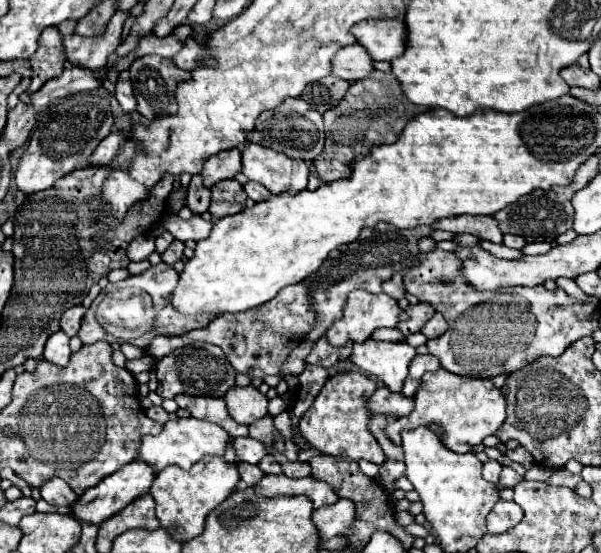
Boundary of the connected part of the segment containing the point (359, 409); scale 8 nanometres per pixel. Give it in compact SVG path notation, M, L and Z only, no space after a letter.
M344 372L328 378L310 410L300 418L300 434L312 444L312 448L322 454L346 456L352 460L364 458L374 464L382 464L386 456L372 432L368 430L368 422L372 416L368 410L368 400L376 388L376 382L360 372Z

